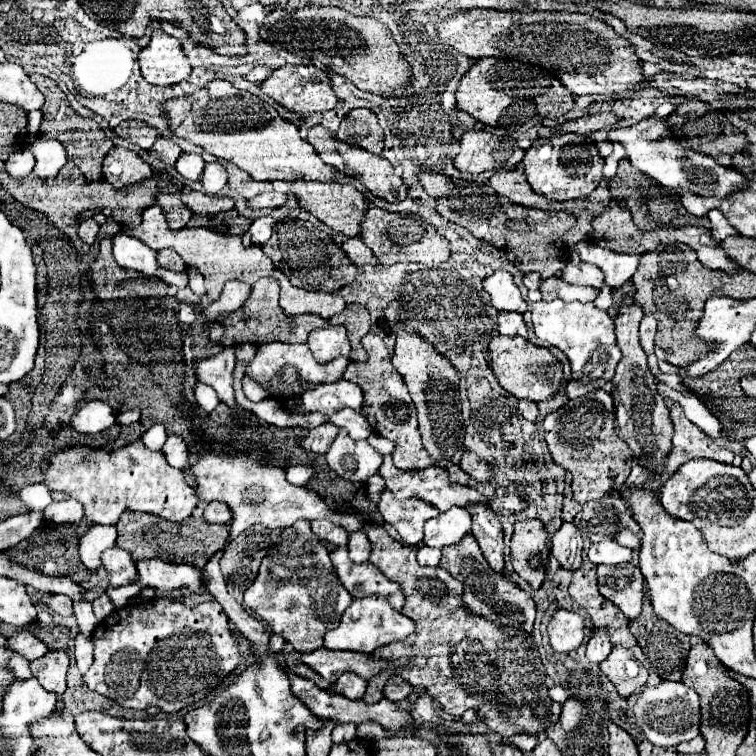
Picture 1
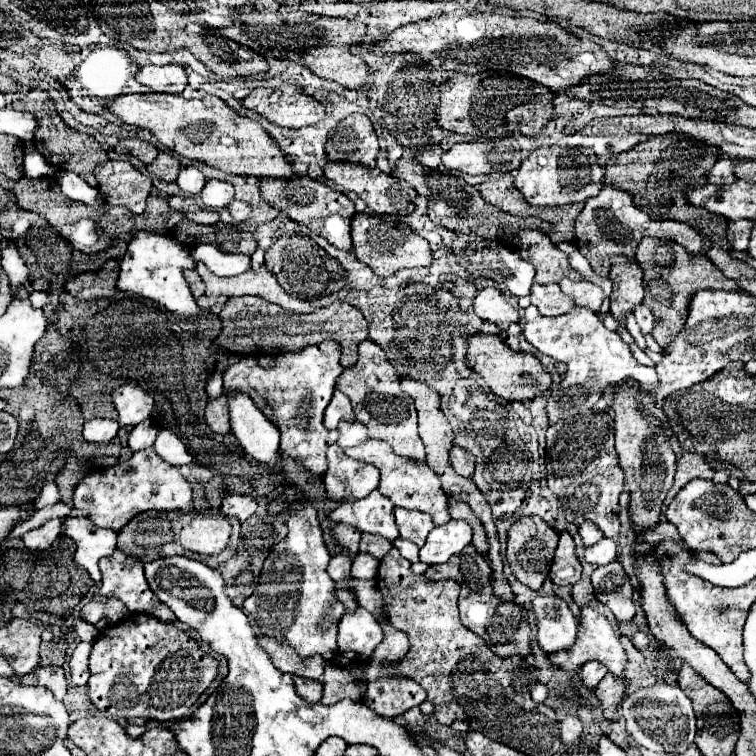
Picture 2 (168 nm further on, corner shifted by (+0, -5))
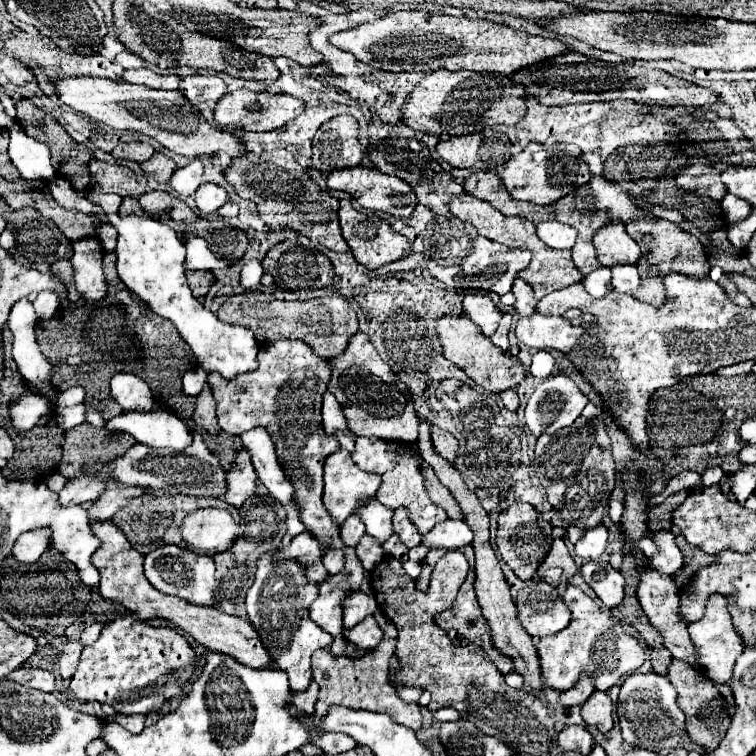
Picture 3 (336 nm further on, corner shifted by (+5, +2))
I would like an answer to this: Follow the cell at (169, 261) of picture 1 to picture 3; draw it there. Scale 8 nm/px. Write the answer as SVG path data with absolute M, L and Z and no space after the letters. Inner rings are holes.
M187 271L187 283L195 297L205 297L215 283L215 275L211 271Z

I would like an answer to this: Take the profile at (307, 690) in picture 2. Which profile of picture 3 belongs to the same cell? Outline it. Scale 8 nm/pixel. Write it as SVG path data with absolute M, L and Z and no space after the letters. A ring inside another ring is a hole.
M311 681L311 685L309 685L309 689L307 689L307 691L303 691L301 695L291 695L291 703L293 703L297 709L305 711L309 717L313 717L313 715L315 715L317 691L319 691L317 683L315 683L315 681Z

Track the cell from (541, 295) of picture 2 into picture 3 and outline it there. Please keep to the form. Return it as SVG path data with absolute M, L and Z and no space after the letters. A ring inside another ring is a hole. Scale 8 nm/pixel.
M515 279L513 283L513 289L511 293L515 295L515 311L525 317L525 315L531 315L535 311L535 305L537 305L537 299L533 297L533 289L523 281L523 279Z

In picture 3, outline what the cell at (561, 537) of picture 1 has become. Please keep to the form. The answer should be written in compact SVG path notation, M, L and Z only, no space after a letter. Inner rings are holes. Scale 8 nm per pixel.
M555 539L549 555L545 557L545 561L537 569L539 579L549 583L549 585L553 585L553 587L557 587L559 583L569 581L575 573L577 573L577 565L571 559L565 541L563 539Z

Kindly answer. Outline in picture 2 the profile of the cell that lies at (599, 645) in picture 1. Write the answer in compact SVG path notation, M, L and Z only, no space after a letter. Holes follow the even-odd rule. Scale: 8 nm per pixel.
M590 660L586 662L582 668L580 668L580 678L584 680L584 684L588 688L596 688L598 682L604 678L606 674L606 666L602 666L602 662L596 662L596 660Z

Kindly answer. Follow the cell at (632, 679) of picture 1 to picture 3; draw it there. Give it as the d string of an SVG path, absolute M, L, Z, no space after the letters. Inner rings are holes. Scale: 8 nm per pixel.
M595 691L581 707L581 717L587 725L593 725L597 727L601 733L607 733L611 731L613 727L613 717L611 717L611 711L613 711L613 703L611 699L607 697L607 693L603 691Z

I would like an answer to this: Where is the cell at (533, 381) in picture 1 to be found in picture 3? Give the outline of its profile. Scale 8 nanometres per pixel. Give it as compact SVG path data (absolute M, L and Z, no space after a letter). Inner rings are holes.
M445 315L435 321L435 335L441 339L443 357L449 359L453 365L463 369L469 379L473 379L479 387L491 393L501 393L507 389L517 387L525 379L525 367L519 359L509 357L501 349L497 349L491 339L477 333L477 325L469 317L453 317Z

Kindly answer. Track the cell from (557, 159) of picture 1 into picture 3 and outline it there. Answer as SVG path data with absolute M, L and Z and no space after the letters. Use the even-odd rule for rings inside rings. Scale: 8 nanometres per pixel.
M527 147L521 153L513 155L505 163L499 177L513 199L531 201L535 205L551 205L557 199L569 195L569 191L575 191L577 187L589 183L591 173L589 173L589 167L579 153L571 155L571 153L547 149L547 147L537 147L537 149Z

